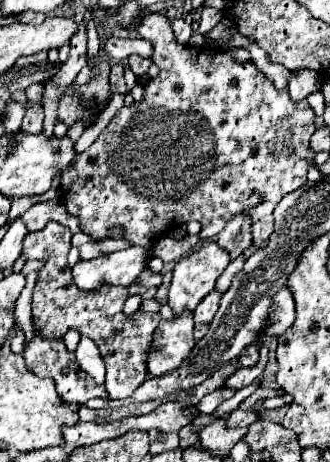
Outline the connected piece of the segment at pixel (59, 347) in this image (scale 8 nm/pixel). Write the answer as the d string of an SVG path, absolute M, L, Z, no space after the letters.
M39 334L33 336L33 340L27 344L27 350L23 352L25 356L25 362L27 366L35 372L35 374L47 374L55 380L57 384L57 394L61 396L63 402L67 404L85 404L89 398L107 398L105 394L105 388L103 386L97 386L95 380L85 374L83 370L77 368L77 362L75 362L75 356L71 352L65 350L65 344L63 340L55 340L55 342L43 342L43 338L39 338Z

